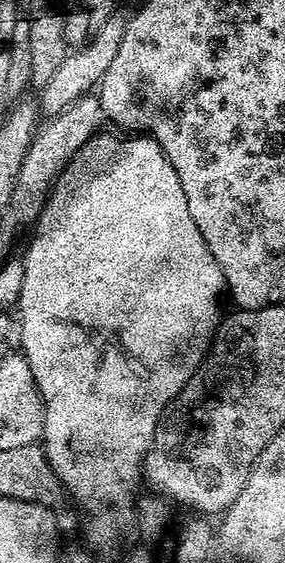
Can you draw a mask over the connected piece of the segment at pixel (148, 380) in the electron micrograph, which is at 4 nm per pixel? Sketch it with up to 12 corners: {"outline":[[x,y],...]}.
{"outline":[[96,132],[22,255],[42,449],[92,538],[204,361],[222,268]]}

